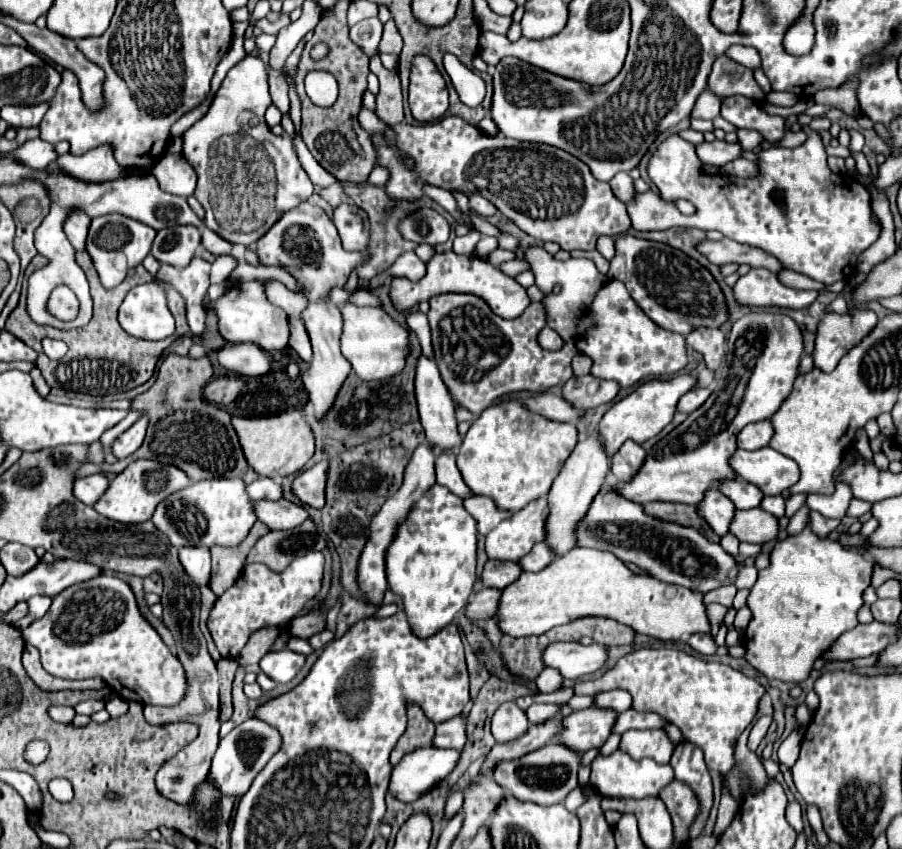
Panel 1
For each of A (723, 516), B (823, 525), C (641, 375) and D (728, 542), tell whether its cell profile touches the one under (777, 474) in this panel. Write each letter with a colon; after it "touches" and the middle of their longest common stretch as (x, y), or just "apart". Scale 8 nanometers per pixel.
A: apart
B: apart
C: apart
D: apart

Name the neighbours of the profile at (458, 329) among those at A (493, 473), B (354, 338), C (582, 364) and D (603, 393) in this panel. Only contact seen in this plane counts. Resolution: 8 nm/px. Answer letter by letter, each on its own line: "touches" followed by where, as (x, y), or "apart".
A: touches (492, 403)
B: apart
C: touches (571, 364)
D: touches (566, 381)

